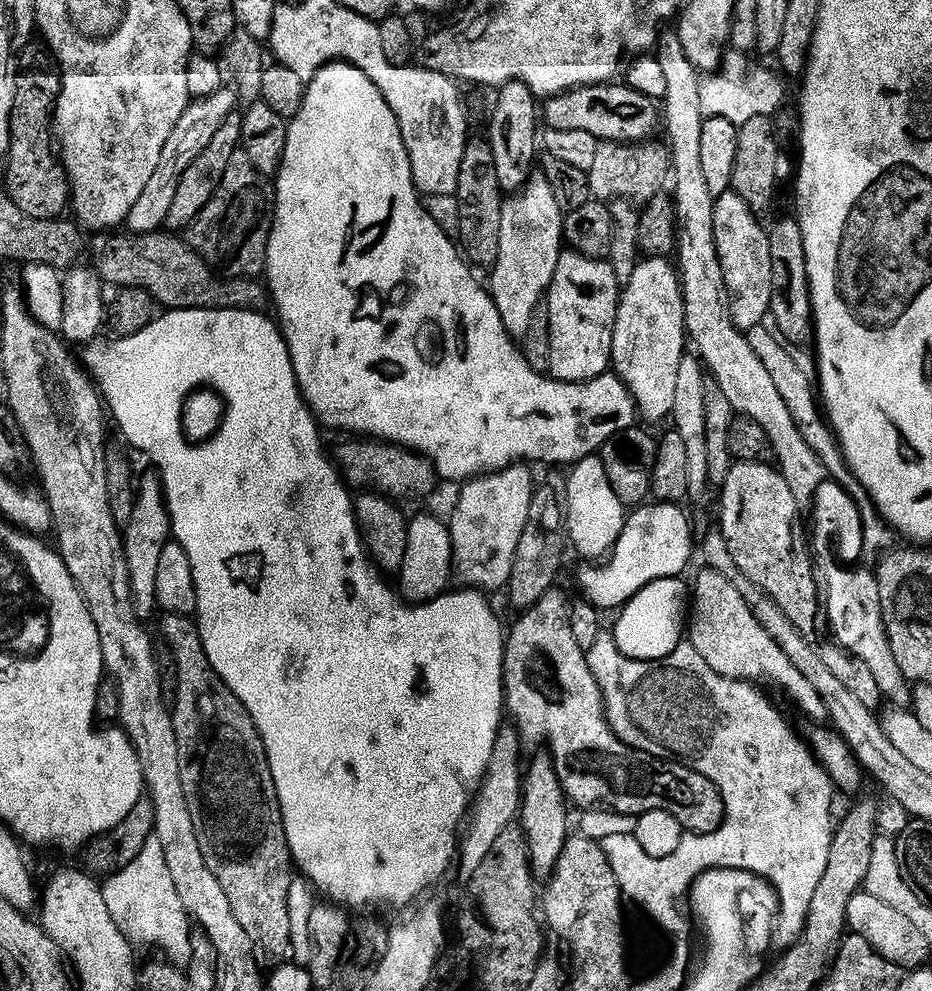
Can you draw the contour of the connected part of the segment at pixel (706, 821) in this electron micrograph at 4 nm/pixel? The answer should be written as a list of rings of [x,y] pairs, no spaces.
[[[551,590],[537,604],[525,611],[520,621],[507,633],[504,645],[504,699],[506,712],[525,745],[548,743],[547,751],[556,765],[558,778],[567,799],[580,810],[599,806],[618,815],[638,818],[650,810],[674,814],[685,833],[701,836],[716,832],[724,820],[724,803],[720,791],[702,774],[684,764],[646,756],[624,744],[612,732],[604,713],[604,695],[588,665],[588,654],[578,646],[570,630],[570,600],[559,590]]]

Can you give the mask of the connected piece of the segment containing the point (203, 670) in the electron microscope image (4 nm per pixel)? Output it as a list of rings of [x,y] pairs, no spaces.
[[[165,615],[163,619],[160,632],[164,636],[161,637],[173,652],[177,664],[177,704],[170,711],[174,734],[178,738],[178,770],[182,774],[186,806],[190,806],[190,818],[194,818],[194,830],[202,846],[202,858],[206,858],[206,866],[210,866],[210,874],[218,878],[218,886],[226,890],[234,918],[250,926],[254,933],[255,947],[262,956],[264,951],[266,959],[283,961],[287,957],[284,955],[288,947],[294,943],[290,910],[287,909],[287,892],[294,877],[294,861],[264,743],[244,703],[224,685],[220,675],[210,668],[210,658],[206,658],[199,623],[187,616]]]

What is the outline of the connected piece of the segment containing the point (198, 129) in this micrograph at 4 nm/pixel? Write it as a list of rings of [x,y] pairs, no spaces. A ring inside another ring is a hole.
[[[231,86],[219,88],[214,94],[189,103],[186,114],[182,114],[182,118],[178,118],[178,126],[174,126],[174,134],[170,134],[166,146],[162,146],[162,159],[158,161],[158,170],[154,170],[146,190],[142,190],[138,202],[134,202],[134,210],[130,210],[126,221],[129,233],[159,232],[167,225],[170,206],[174,203],[178,182],[182,182],[182,174],[190,170],[194,158],[198,158],[198,154],[202,154],[202,150],[210,146],[210,141],[221,128],[222,122],[226,122],[226,118],[230,118],[230,114],[237,111],[237,108],[236,89]]]

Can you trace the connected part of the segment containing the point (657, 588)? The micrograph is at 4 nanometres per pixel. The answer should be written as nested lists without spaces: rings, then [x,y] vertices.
[[[683,579],[655,580],[633,600],[619,609],[616,620],[616,645],[631,660],[665,660],[682,643],[686,632],[686,588]]]

